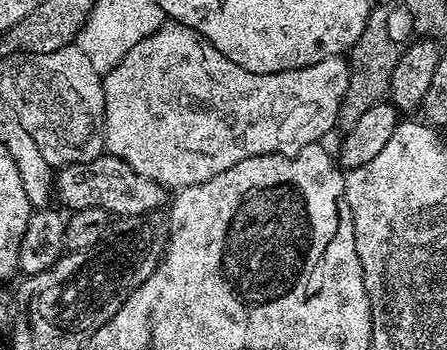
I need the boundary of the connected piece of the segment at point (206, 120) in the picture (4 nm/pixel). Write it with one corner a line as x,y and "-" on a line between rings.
163,23
151,36
144,38
128,50
122,61
113,70
102,76
104,90
104,106
106,107
106,152
111,156
128,162
138,174
144,178
152,178
152,182
162,185
167,190
190,188
200,182
208,182
208,178
216,178
216,174
224,174
228,166
236,166
236,162
244,162
244,158
272,156
275,154
293,154
304,146
319,143
338,124
340,106
344,102
344,94
348,90
349,63
342,56
324,58
324,62
316,62
312,66
304,66
287,72
276,74
252,74
252,70
244,70
244,66
236,66
220,50
216,50
196,30
183,24

